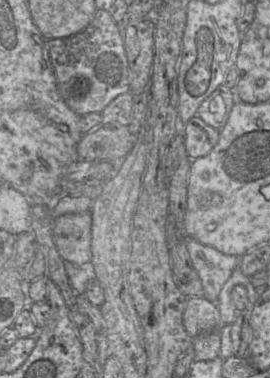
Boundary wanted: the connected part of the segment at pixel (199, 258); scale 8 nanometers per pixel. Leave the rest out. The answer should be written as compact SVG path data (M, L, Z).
M186 235L185 241L193 266L203 285L203 297L216 302L224 284L239 266L240 257L224 254Z

